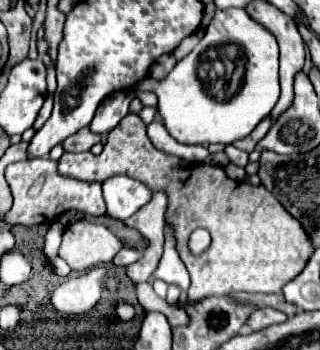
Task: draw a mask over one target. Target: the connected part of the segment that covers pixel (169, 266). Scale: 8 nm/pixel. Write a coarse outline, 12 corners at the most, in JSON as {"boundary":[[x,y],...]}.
{"boundary":[[166,225],[166,245],[154,279],[188,289],[190,277],[176,251],[174,227]]}

